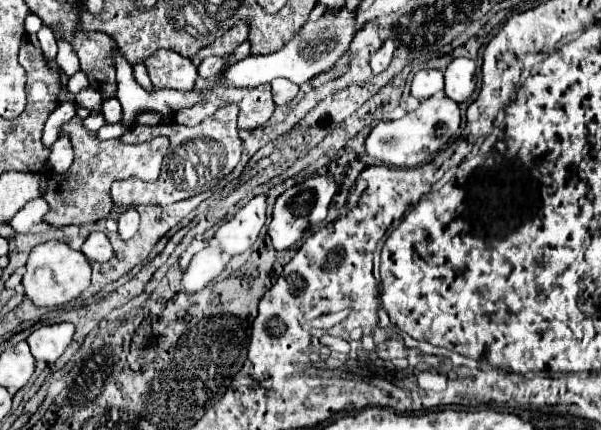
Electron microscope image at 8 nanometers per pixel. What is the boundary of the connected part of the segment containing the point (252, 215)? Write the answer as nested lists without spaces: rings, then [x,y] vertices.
[[[256,195],[216,231],[216,239],[220,241],[224,253],[240,255],[254,245],[264,221],[266,221],[266,195]]]

